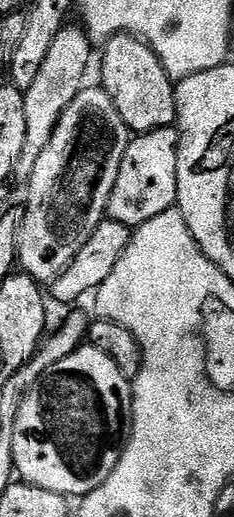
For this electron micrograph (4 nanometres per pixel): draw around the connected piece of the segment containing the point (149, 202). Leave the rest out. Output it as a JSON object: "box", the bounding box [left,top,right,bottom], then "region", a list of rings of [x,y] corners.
{"box":[106,128,178,230],"region":[[[157,128],[151,132],[143,132],[133,137],[134,141],[127,143],[122,149],[120,170],[116,174],[116,186],[112,186],[112,194],[108,198],[106,215],[111,220],[126,225],[133,230],[144,222],[156,218],[156,214],[164,214],[178,202],[178,183],[176,182],[176,162],[178,161],[178,129]]]}

